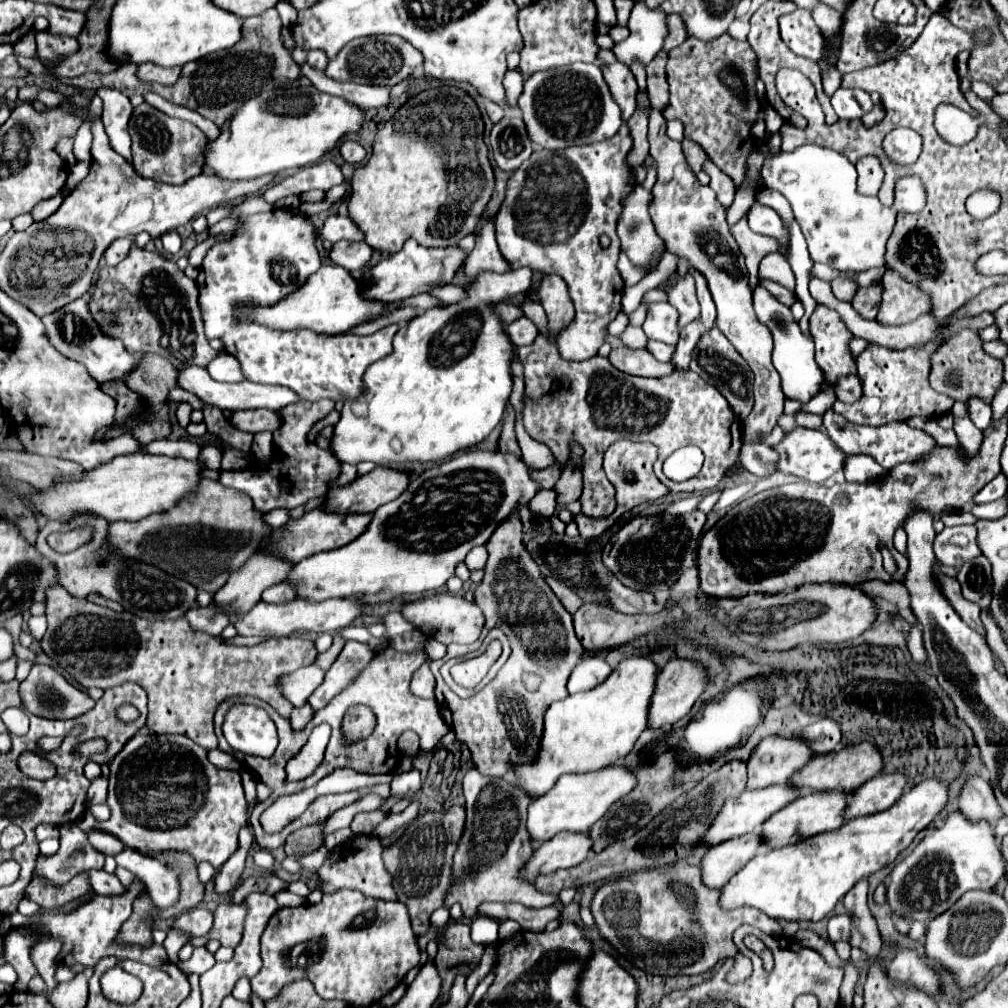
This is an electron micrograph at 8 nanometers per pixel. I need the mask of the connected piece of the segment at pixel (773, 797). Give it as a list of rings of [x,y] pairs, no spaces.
[[[772,785],[772,787],[766,787],[766,789],[758,789],[758,791],[748,791],[746,789],[740,797],[730,797],[728,801],[724,801],[724,809],[720,809],[720,813],[714,817],[712,825],[708,827],[708,833],[704,833],[704,837],[700,839],[700,845],[704,845],[706,849],[712,849],[714,845],[720,845],[720,841],[728,841],[728,839],[740,837],[744,833],[760,831],[762,823],[772,813],[786,807],[796,797],[800,797],[800,791],[790,787],[790,785]]]

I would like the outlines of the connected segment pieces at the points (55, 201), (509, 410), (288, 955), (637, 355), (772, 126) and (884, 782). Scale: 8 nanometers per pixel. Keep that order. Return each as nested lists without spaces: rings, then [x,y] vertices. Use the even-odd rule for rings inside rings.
[[[63,191],[56,196],[52,197],[52,199],[48,199],[48,201],[40,201],[40,205],[36,205],[36,209],[32,209],[32,219],[34,221],[42,221],[42,219],[46,219],[46,217],[50,217],[58,207],[60,207],[60,203],[64,200],[64,194],[66,191]]]
[[[508,403],[506,405],[506,417],[504,417],[502,433],[500,433],[500,439],[498,439],[498,451],[512,453],[512,455],[516,455],[516,457],[522,459],[522,451],[518,447],[518,439],[516,439],[516,433],[514,433],[514,423],[516,423],[516,411]]]
[[[340,889],[334,895],[324,895],[318,905],[302,905],[294,909],[280,909],[268,921],[268,927],[260,939],[262,969],[252,977],[252,991],[262,1001],[278,997],[280,989],[292,981],[314,975],[314,987],[324,987],[324,997],[342,999],[352,1007],[370,1007],[388,991],[392,991],[408,973],[408,969],[420,963],[420,949],[416,935],[410,927],[408,909],[400,901],[378,901],[364,897],[360,891]],[[360,915],[360,929],[350,929]]]
[[[618,347],[612,349],[608,355],[610,363],[628,375],[640,375],[640,377],[664,377],[672,373],[672,363],[660,363],[648,353],[646,349],[630,349],[630,347]]]
[[[762,103],[764,105],[764,109],[766,109],[766,131],[770,133],[770,135],[774,135],[778,129],[780,129],[780,125],[784,123],[784,119],[778,115],[778,111],[774,109],[774,107],[770,107],[768,103]]]
[[[902,773],[872,777],[848,795],[848,805],[844,809],[844,821],[848,823],[844,823],[840,829],[824,831],[808,837],[806,841],[782,847],[780,851],[752,857],[746,867],[742,867],[722,887],[720,907],[736,909],[750,905],[766,911],[766,915],[772,919],[786,921],[824,919],[860,879],[890,865],[898,853],[904,851],[912,839],[940,813],[946,803],[946,785],[942,781],[926,779],[906,793],[904,785],[906,777]],[[758,885],[766,887],[766,893]]]

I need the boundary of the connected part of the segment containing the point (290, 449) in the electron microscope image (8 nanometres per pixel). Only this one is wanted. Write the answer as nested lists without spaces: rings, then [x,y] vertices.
[[[316,401],[316,403],[296,403],[280,409],[282,425],[276,429],[272,445],[274,455],[270,459],[264,459],[262,463],[256,463],[248,469],[238,471],[220,471],[220,483],[232,489],[238,489],[252,497],[254,509],[260,513],[268,513],[272,509],[294,509],[298,505],[304,505],[308,499],[314,497],[326,497],[330,485],[340,475],[340,463],[332,457],[332,453],[322,451],[314,443],[308,441],[310,429],[324,419],[334,409],[334,401]]]

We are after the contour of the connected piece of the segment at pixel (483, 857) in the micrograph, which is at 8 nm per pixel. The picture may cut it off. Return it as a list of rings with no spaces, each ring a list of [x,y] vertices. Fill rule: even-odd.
[[[468,769],[466,777],[464,777],[464,797],[466,797],[464,837],[460,837],[458,849],[454,853],[454,863],[452,863],[454,883],[450,885],[450,889],[446,893],[444,907],[452,907],[454,903],[460,903],[464,917],[474,917],[476,907],[482,901],[514,901],[514,903],[522,903],[526,907],[548,907],[554,901],[558,901],[556,895],[544,895],[544,893],[536,891],[534,885],[520,879],[520,869],[532,855],[532,841],[526,831],[526,809],[530,805],[530,797],[526,797],[522,791],[518,791],[510,781],[482,777],[476,769]]]

